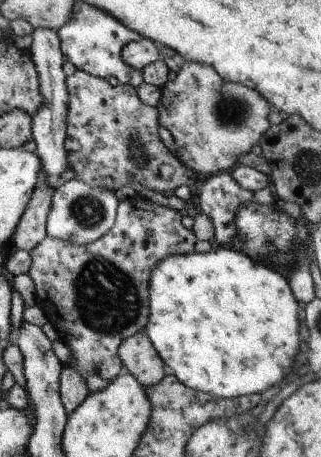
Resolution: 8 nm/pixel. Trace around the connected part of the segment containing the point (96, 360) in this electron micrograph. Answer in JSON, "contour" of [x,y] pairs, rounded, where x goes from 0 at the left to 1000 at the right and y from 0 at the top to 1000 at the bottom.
{"contour":[[[430,427],[421,433],[408,433],[371,446],[361,490],[352,492],[349,501],[336,503],[321,519],[308,521],[308,525],[274,536],[252,536],[206,532],[202,527],[187,527],[184,523],[168,523],[146,514],[109,543],[93,547],[100,575],[87,597],[100,604],[103,617],[109,619],[112,661],[131,672],[140,687],[146,687],[150,705],[178,720],[187,744],[196,744],[196,748],[206,748],[206,753],[221,759],[227,792],[215,799],[234,803],[240,814],[255,818],[265,827],[274,818],[296,816],[321,832],[340,836],[374,823],[389,801],[383,799],[383,788],[374,783],[371,761],[399,737],[411,737],[417,731],[452,722],[470,685],[464,663],[470,659],[474,595],[489,586],[489,580],[498,580],[498,573],[511,571],[520,562],[607,554],[607,534],[614,534],[617,521],[607,521],[601,501],[583,503],[583,499],[564,490],[564,475],[570,473],[558,468],[551,460],[508,449],[489,451],[489,446],[477,446],[464,435]]]}

